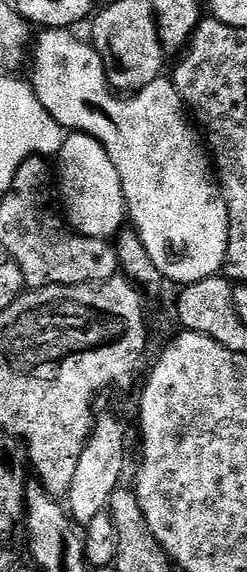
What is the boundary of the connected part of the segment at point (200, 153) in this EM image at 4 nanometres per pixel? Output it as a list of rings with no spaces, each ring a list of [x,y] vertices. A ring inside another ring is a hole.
[[[46,28],[38,33],[41,34],[33,49],[33,94],[56,121],[64,123],[70,130],[97,138],[109,153],[122,183],[128,220],[131,223],[133,220],[132,228],[139,235],[143,247],[147,247],[147,255],[151,263],[159,267],[162,278],[166,282],[174,281],[177,287],[184,287],[220,274],[229,242],[225,198],[221,196],[218,182],[211,172],[210,154],[198,130],[191,124],[172,80],[158,79],[132,95],[118,95],[105,76],[101,56],[88,40],[80,41],[69,29]]]

